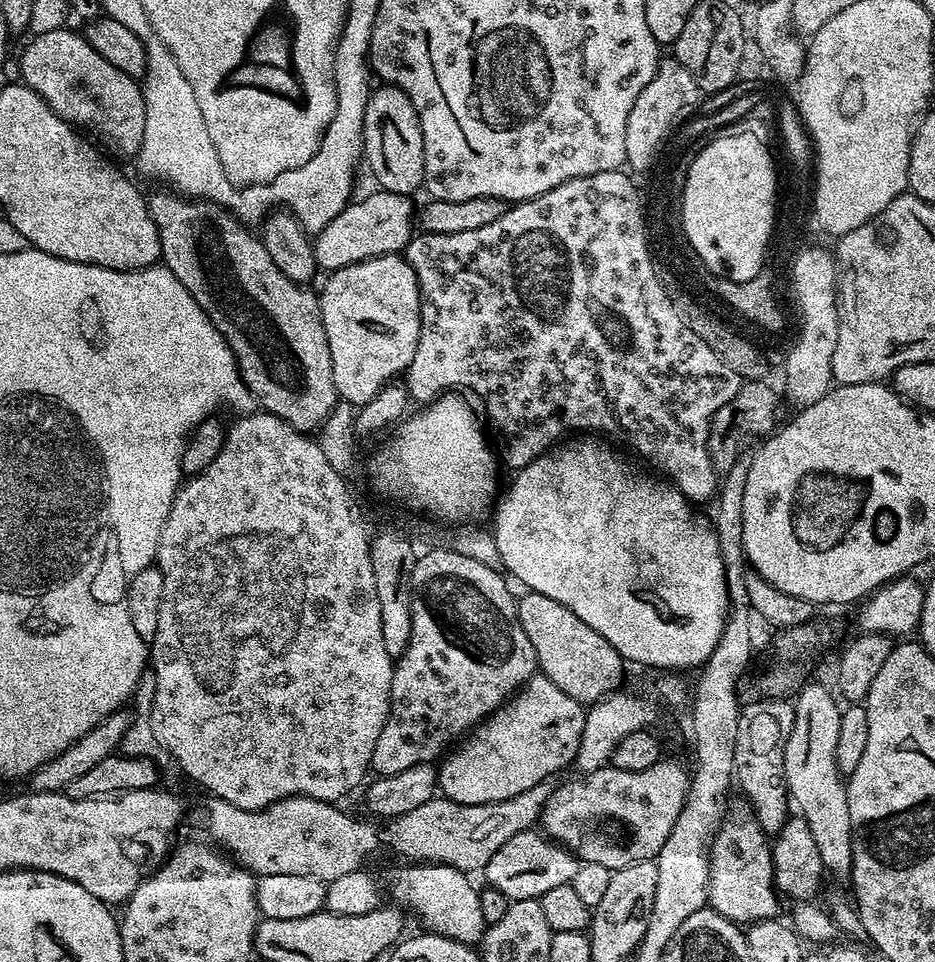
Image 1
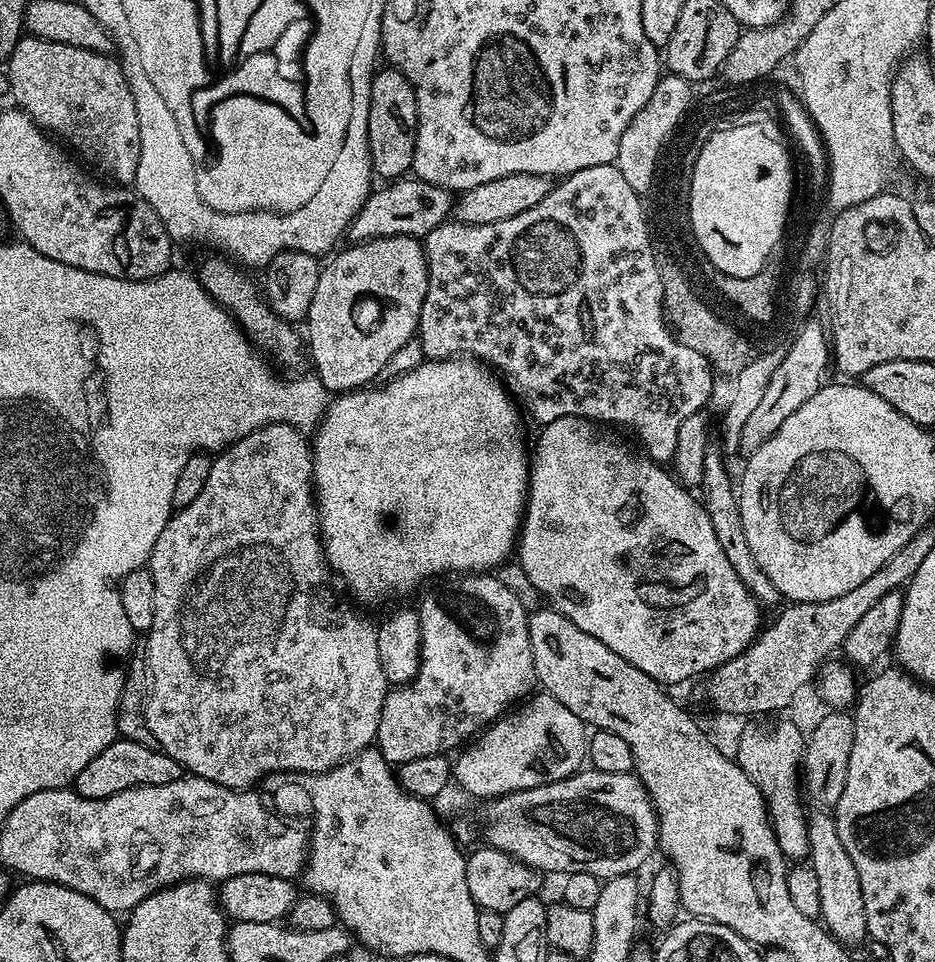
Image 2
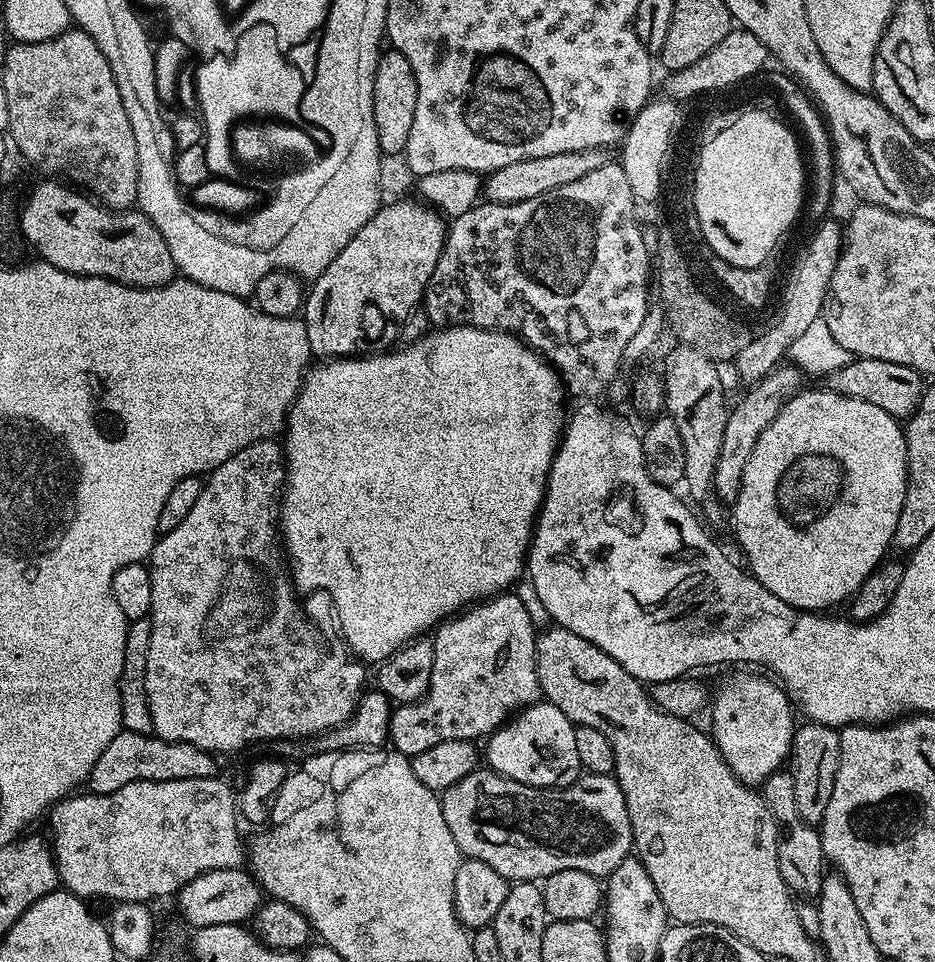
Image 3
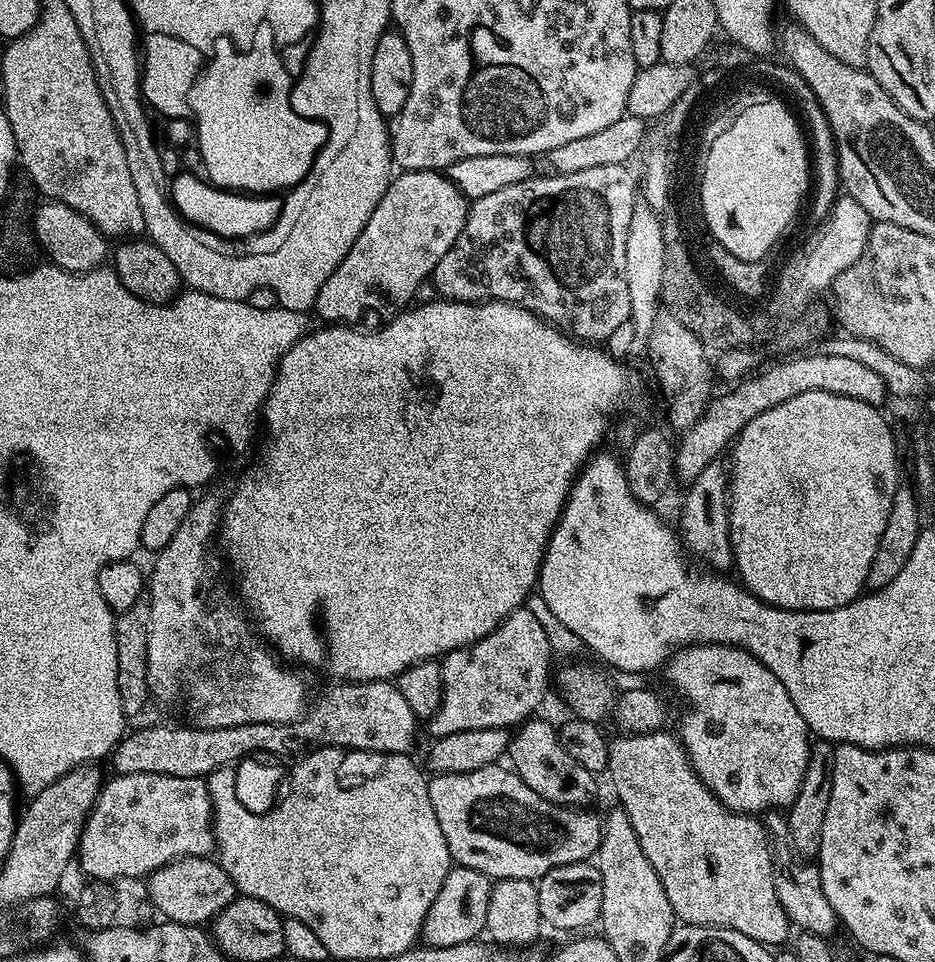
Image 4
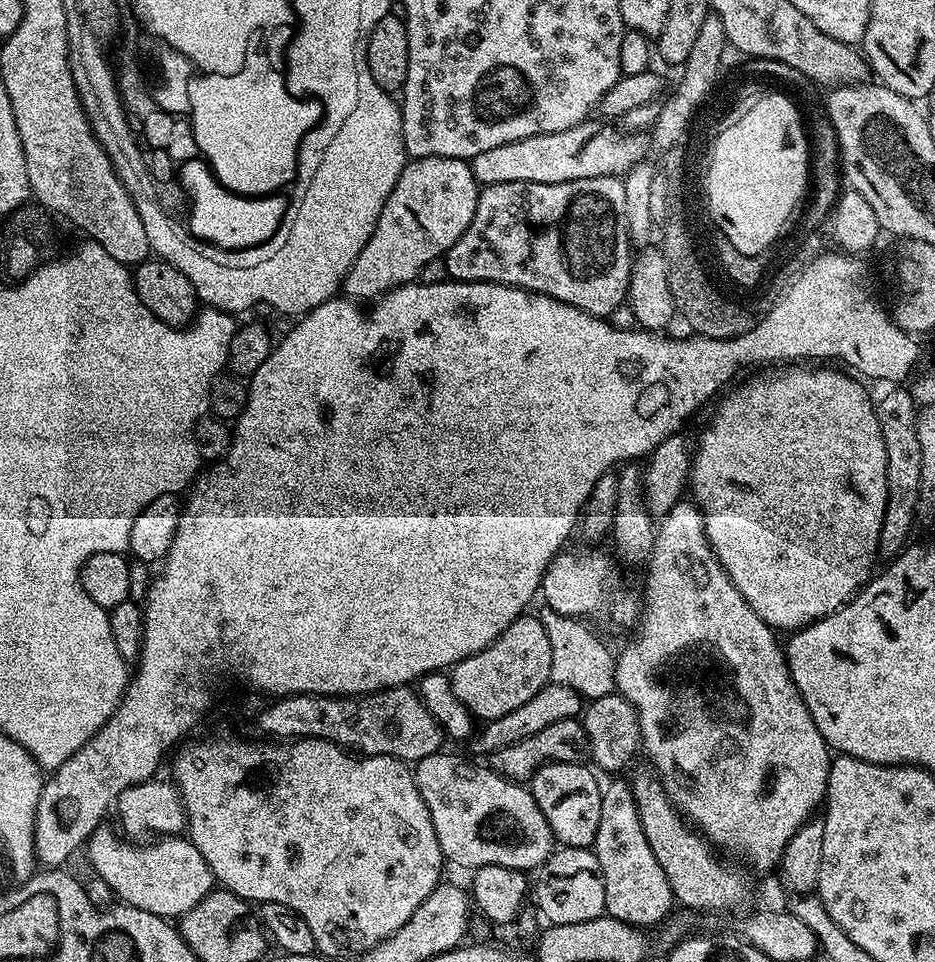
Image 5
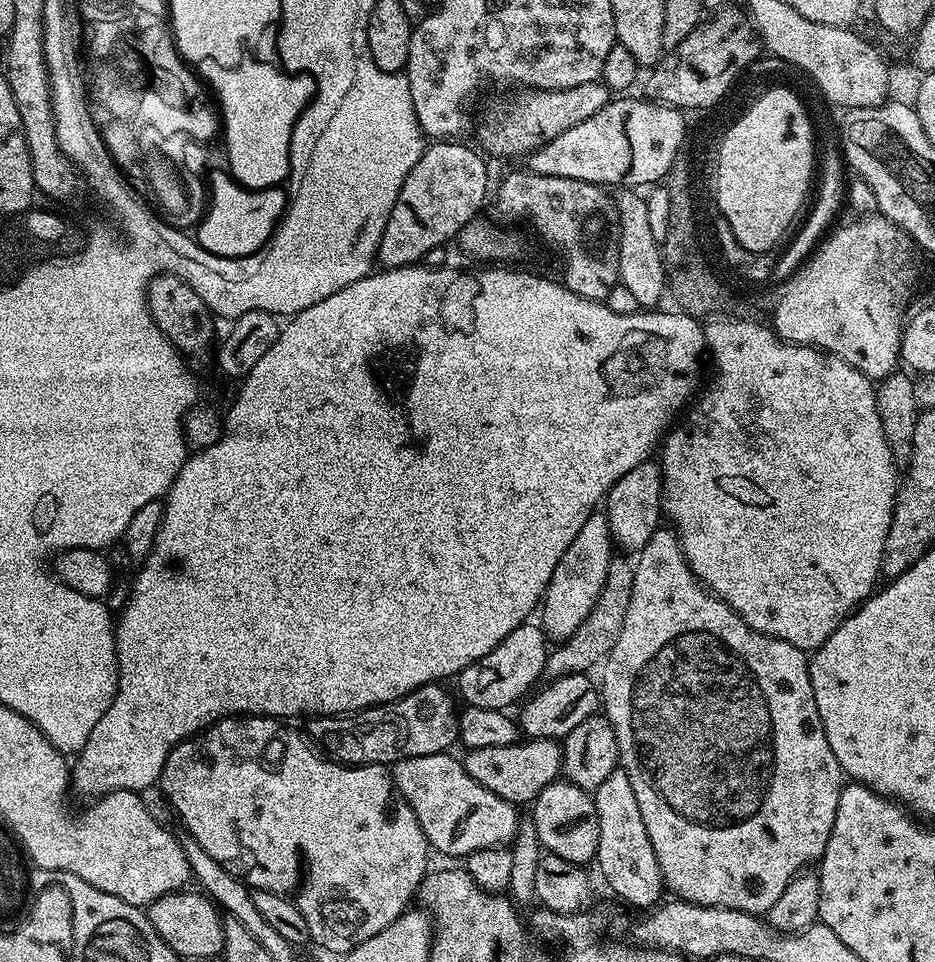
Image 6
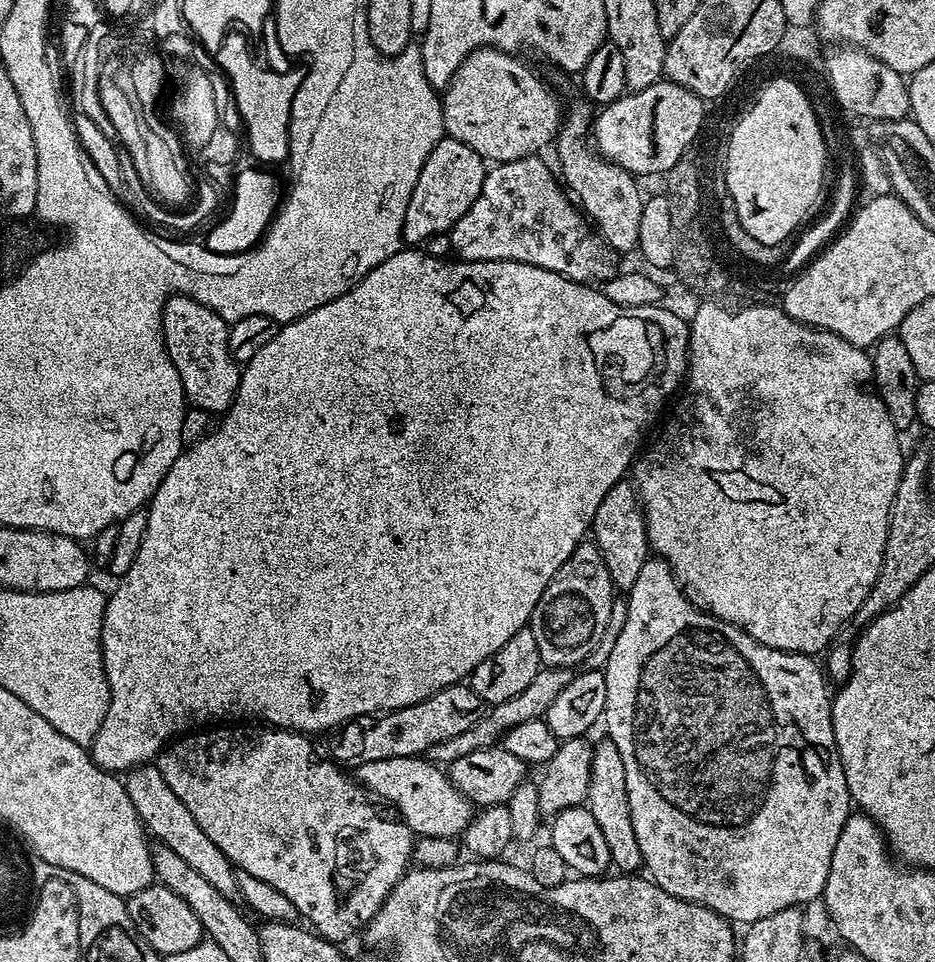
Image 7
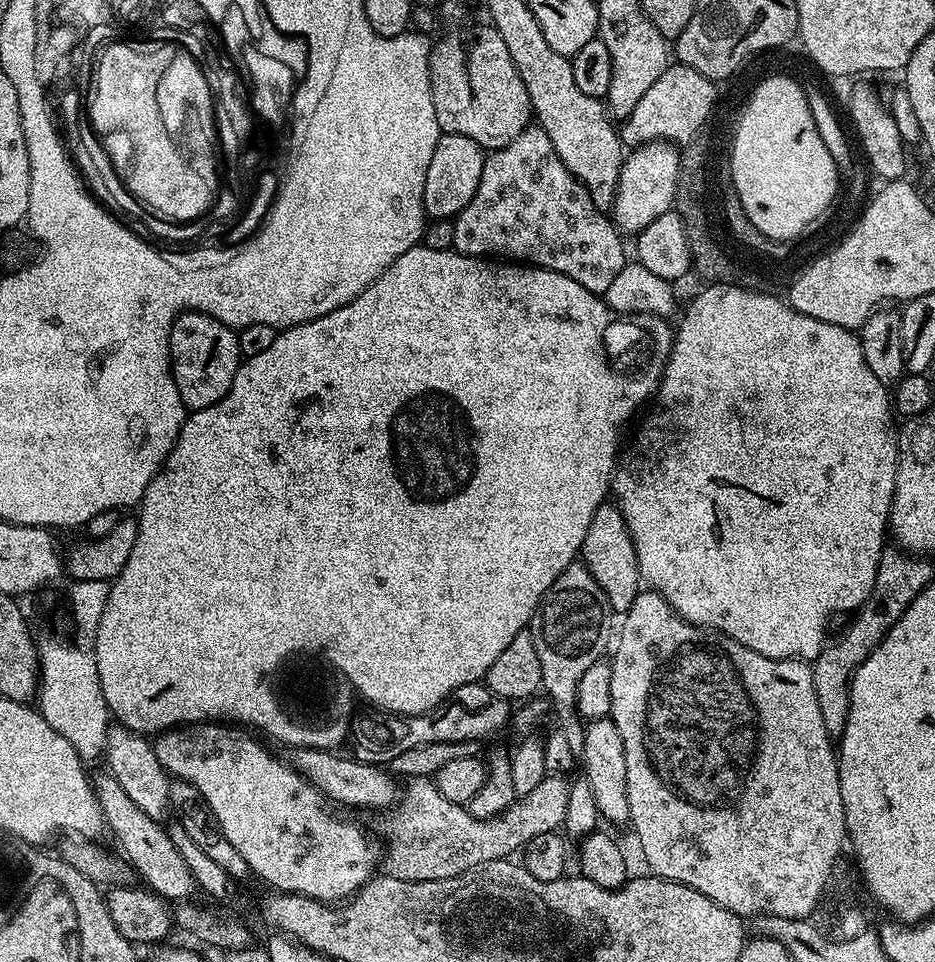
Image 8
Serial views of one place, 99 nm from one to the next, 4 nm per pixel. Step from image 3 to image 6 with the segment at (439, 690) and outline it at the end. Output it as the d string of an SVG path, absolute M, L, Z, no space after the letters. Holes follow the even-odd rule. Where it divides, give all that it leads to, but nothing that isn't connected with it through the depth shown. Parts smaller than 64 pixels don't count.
M532 623L520 624L510 634L506 634L506 638L502 638L502 642L498 642L490 654L478 658L478 662L460 671L459 699L464 699L465 705L508 710L511 704L519 705L537 687L536 679L544 676L550 640L539 623Z

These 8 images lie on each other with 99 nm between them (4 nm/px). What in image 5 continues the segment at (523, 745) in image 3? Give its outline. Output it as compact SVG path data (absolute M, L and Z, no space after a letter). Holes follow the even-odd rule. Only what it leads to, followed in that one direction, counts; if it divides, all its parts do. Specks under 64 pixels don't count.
M583 763L543 764L530 781L532 797L534 802L538 802L538 810L542 810L548 829L552 831L553 837L566 848L592 848L598 834L598 821L602 818L602 784L596 781L597 773L591 767L588 767L589 769L584 767Z

